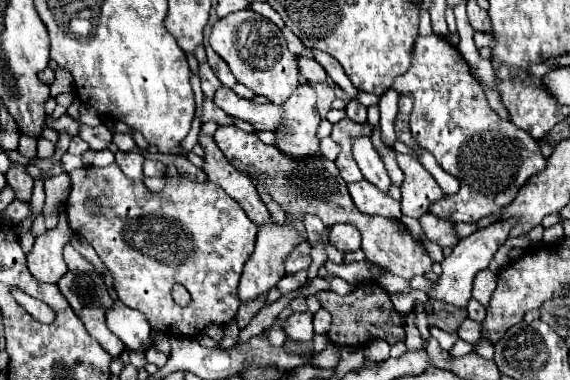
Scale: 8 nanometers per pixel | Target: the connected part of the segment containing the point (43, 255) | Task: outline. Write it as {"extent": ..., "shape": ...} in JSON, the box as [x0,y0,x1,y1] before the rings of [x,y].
{"extent":[28,217,74,283],"shape":[[[62,217],[58,225],[34,241],[34,249],[28,253],[28,271],[40,283],[58,283],[58,279],[68,271],[62,249],[70,243],[74,231],[68,219]]]}

